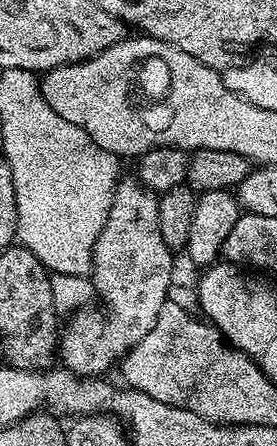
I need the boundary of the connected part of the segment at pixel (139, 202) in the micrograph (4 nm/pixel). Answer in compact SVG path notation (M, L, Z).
M126 177L119 178L118 180L118 188L114 190L114 200L112 201L112 209L108 213L108 221L104 221L104 229L100 233L100 237L96 241L96 245L94 246L94 265L92 268L92 282L94 284L94 290L96 292L97 298L102 299L102 303L104 306L110 310L110 323L105 323L104 320L101 319L98 315L93 315L93 310L83 309L77 313L71 314L69 316L70 324L65 324L64 330L60 335L60 359L63 359L65 366L69 368L69 370L73 371L75 375L80 375L83 377L102 377L107 373L106 370L109 369L110 366L115 366L116 361L121 360L122 356L126 355L128 352L132 350L137 343L140 341L144 341L144 337L148 337L148 329L152 329L152 325L156 325L156 317L160 317L160 309L164 306L168 300L167 295L169 293L169 287L171 285L172 280L175 278L174 275L174 259L172 256L172 248L169 247L168 244L164 241L164 237L160 237L160 221L158 220L158 200L159 196L148 190L143 183L138 182L137 178L130 177L130 179L126 179Z

